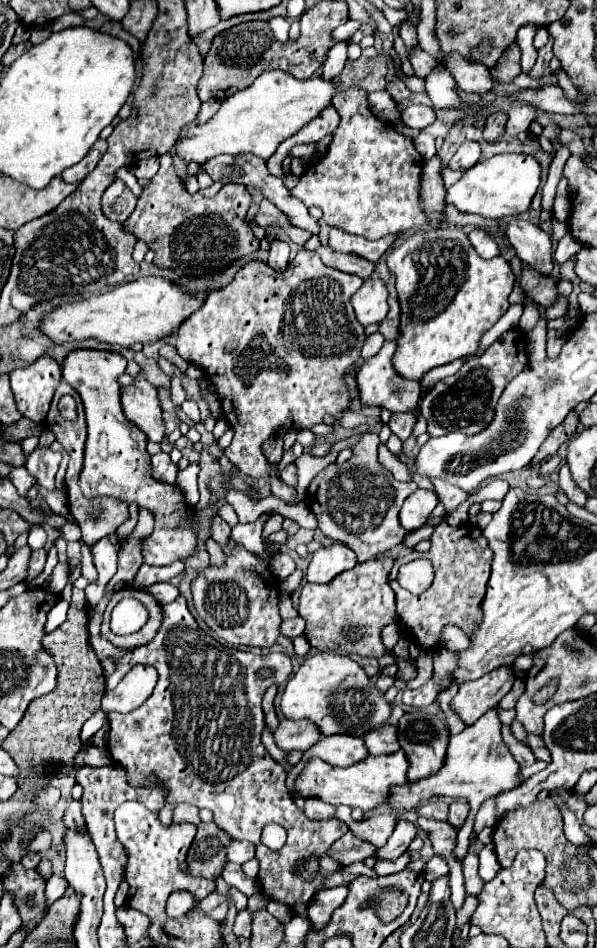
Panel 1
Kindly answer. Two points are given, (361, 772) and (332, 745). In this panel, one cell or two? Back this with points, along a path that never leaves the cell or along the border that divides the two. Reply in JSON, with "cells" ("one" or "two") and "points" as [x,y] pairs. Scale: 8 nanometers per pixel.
{"cells":"two","points":[[304,798],[295,790],[295,783],[312,757],[323,759],[334,767],[346,768],[367,759],[369,755]]}

